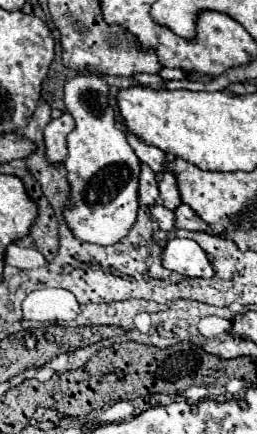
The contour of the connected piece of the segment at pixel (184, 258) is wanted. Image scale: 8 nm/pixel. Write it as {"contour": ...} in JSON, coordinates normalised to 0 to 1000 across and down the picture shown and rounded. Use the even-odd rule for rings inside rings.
{"contour":[[[673,548],[634,571],[634,613],[735,641],[821,641],[829,613],[759,553]]]}

